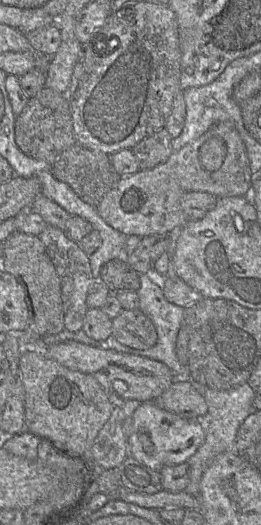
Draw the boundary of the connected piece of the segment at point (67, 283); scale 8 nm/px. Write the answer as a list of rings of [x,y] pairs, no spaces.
[[[47,225],[38,235],[50,258],[61,283],[64,328],[70,332],[80,331],[88,310],[86,298],[90,286],[95,281],[90,267],[89,256],[81,249],[79,242],[73,241],[65,231]]]

